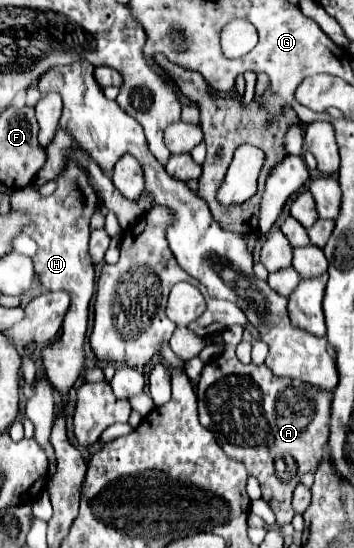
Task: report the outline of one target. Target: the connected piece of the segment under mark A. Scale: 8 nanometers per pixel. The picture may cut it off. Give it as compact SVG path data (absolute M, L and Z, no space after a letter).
M229 347L203 367L203 375L197 385L197 399L199 399L201 425L213 431L219 447L229 457L239 459L247 467L249 475L259 479L263 489L263 499L271 505L273 513L277 515L277 525L291 523L295 515L291 507L293 489L299 485L305 469L317 469L323 457L323 447L329 437L331 395L299 379L277 377L265 365L255 365L255 363L243 365L241 361L237 361L233 347Z

